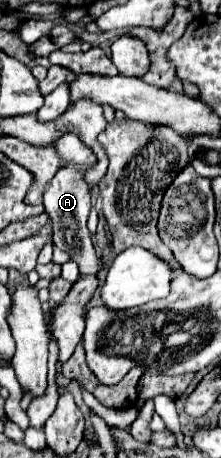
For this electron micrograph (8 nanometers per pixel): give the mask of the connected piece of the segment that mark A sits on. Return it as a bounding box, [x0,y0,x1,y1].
[43,134,103,276]

